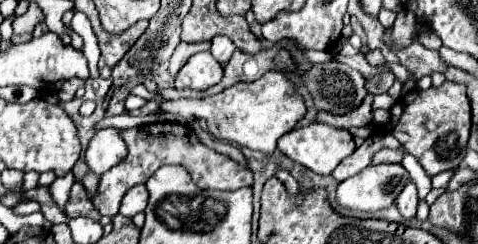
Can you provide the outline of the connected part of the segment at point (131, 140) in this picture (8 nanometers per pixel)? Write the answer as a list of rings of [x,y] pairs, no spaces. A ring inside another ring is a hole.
[[[153,123],[153,125],[123,129],[121,135],[123,135],[123,139],[125,139],[125,143],[129,147],[129,155],[125,157],[125,161],[121,161],[119,165],[115,165],[107,173],[103,173],[101,179],[99,179],[97,193],[89,195],[89,199],[93,201],[93,207],[101,215],[115,217],[125,191],[135,187],[137,183],[145,183],[163,165],[183,165],[189,171],[191,179],[195,181],[195,185],[199,189],[233,191],[233,189],[253,185],[253,173],[245,165],[235,163],[227,155],[221,155],[221,153],[205,147],[195,137],[195,133],[185,125],[179,125],[179,123]]]

